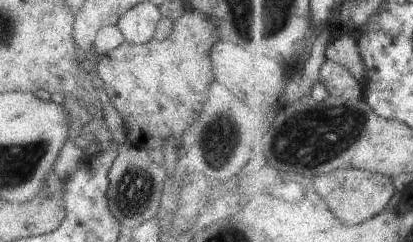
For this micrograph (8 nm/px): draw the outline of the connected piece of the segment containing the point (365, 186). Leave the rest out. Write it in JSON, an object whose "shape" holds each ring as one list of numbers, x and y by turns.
{"shape":[[347,168,346,170,334,170,330,174,322,174,314,180,318,194,326,200,329,208,344,224,354,226,362,224,366,220,380,214,385,206,392,200,396,188,392,178,376,174,369,170]]}

